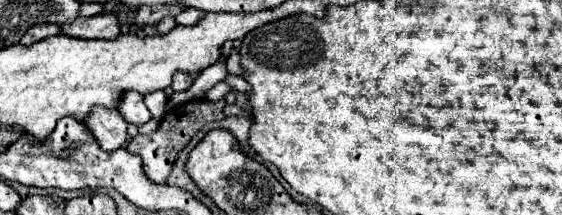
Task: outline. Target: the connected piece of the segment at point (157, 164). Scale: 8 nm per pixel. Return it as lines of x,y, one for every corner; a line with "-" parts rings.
205,98
201,100
191,100
187,104
181,104
181,106
175,106
171,112
167,112
163,116
163,120
159,122
159,128
153,132
153,134
137,134
135,138
131,138
131,142
127,144
127,150
131,154
137,154
141,156
143,160
143,170
145,174
149,176
149,180
153,180
155,184
165,184
167,176
169,176
169,170
177,158
177,152
209,122
215,122
215,120
223,120
223,106
225,106
225,100
219,100
219,102
209,102

